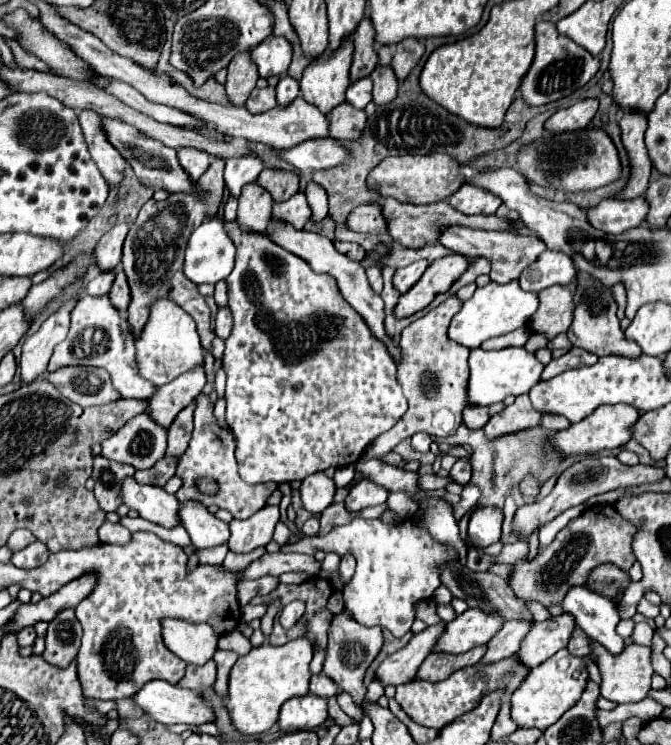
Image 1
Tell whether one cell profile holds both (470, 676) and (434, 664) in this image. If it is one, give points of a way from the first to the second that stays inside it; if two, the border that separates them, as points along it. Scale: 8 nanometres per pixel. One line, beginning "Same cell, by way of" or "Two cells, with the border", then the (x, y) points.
Two cells, with the border (414, 680), (444, 681), (455, 671), (477, 665), (480, 662)

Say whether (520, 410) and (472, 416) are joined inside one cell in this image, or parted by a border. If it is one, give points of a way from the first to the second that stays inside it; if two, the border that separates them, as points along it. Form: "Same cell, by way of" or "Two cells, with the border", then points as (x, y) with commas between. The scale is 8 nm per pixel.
Two cells, with the border (483, 430), (483, 427), (485, 427), (487, 421), (489, 421), (489, 419), (492, 419), (493, 415), (496, 415), (497, 413), (504, 411), (506, 407)

